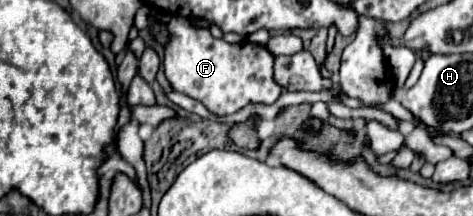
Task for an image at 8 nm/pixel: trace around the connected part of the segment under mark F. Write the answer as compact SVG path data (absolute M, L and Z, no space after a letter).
M172 17L168 21L170 29L170 43L164 47L164 69L166 69L166 79L170 81L172 89L178 93L184 93L196 101L200 101L208 111L214 115L234 115L246 105L272 105L278 101L278 97L284 93L284 87L276 83L272 75L272 67L276 57L262 45L256 43L226 43L224 39L214 39L208 29L198 29L194 27L186 17Z

